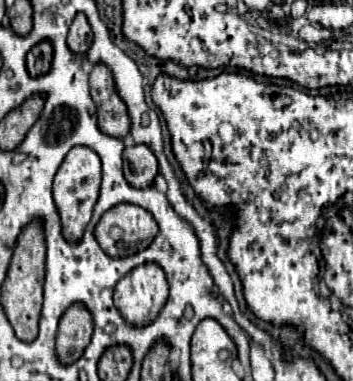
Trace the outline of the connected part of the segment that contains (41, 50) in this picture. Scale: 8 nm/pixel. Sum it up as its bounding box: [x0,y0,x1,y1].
[27,40,53,78]

